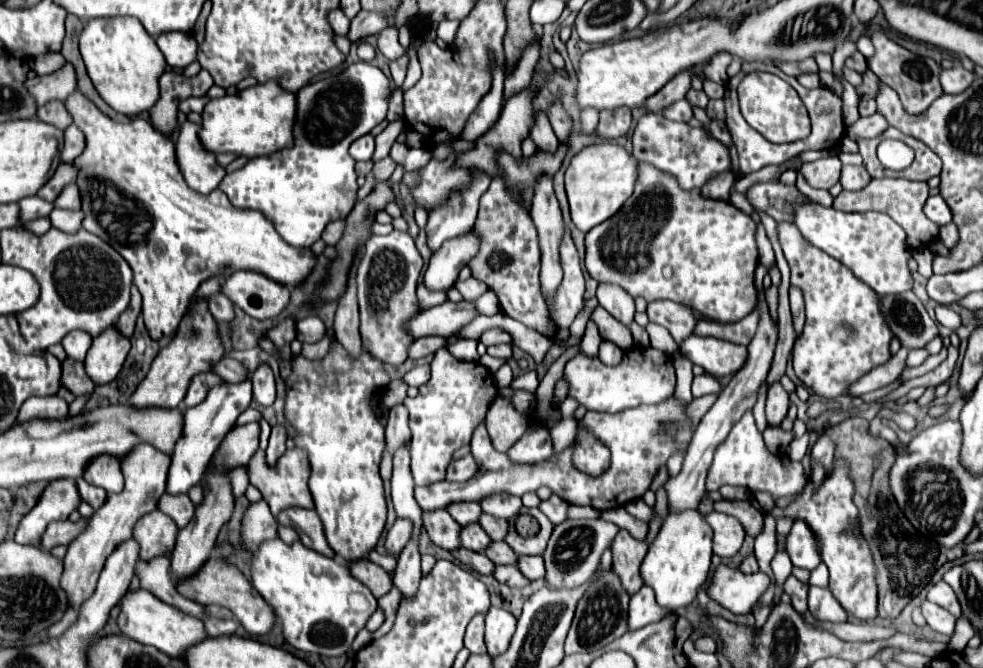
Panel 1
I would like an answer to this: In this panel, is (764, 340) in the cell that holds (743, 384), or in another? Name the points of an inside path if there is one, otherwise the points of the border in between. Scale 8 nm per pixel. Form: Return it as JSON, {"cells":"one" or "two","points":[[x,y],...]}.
{"cells":"one","points":[[743,383]]}

